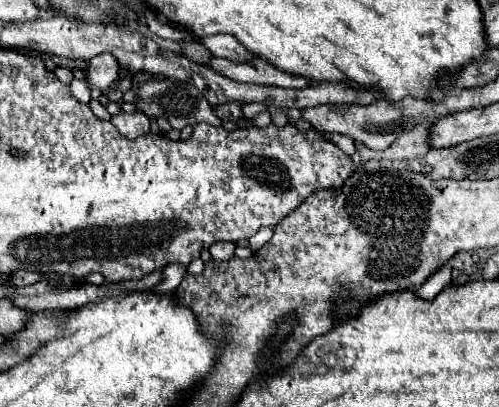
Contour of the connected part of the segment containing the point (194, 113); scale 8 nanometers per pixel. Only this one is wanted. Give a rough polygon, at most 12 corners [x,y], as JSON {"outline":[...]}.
{"outline":[[150,77],[134,89],[138,113],[166,117],[174,129],[208,121],[210,103],[190,85]]}

